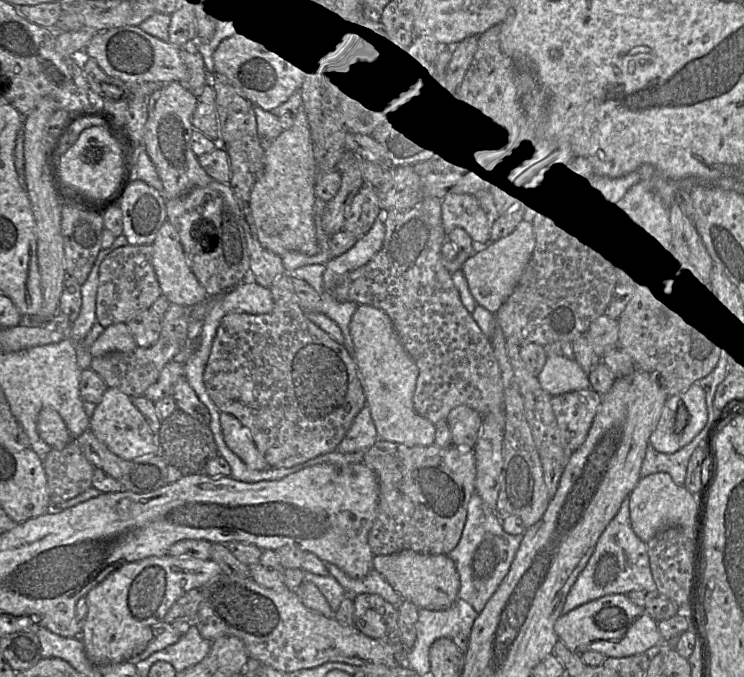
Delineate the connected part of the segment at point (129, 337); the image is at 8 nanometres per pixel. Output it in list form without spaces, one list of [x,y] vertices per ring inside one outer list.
[[[117,323],[106,327],[89,351],[92,357],[98,357],[114,351],[132,351],[136,347],[136,341],[127,324]]]

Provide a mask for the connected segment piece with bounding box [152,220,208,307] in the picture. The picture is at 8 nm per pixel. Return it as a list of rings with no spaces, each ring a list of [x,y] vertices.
[[[169,220],[162,224],[152,246],[152,264],[162,291],[162,296],[166,297],[170,303],[185,307],[193,306],[208,297],[204,287],[199,283],[188,266],[178,231]]]

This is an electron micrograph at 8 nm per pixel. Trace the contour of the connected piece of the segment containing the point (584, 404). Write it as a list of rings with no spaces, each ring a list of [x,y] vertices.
[[[591,388],[551,397],[559,430],[572,451],[585,441],[601,401],[602,395]]]

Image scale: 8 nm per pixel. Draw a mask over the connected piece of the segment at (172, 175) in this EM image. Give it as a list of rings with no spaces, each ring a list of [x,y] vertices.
[[[172,81],[148,97],[148,119],[143,138],[143,148],[153,162],[165,191],[171,199],[186,194],[196,187],[203,187],[213,179],[202,168],[191,148],[192,113],[197,96],[179,81]]]

